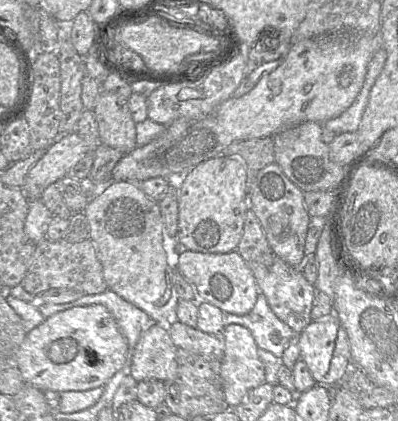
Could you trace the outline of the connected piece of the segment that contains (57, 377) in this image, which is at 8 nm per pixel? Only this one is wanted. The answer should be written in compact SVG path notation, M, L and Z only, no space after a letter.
M101 304L60 311L26 334L17 362L27 384L57 393L85 391L104 386L124 367L129 346L111 312Z

